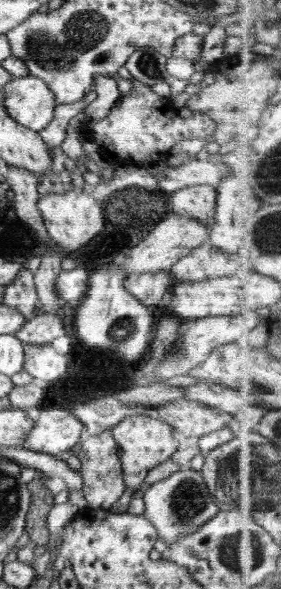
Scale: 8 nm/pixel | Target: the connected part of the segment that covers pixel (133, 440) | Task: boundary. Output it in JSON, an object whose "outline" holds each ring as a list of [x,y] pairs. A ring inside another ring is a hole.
{"outline":[[[140,414],[128,416],[117,423],[112,429],[113,438],[117,443],[119,458],[123,469],[123,480],[126,490],[116,504],[112,504],[110,510],[116,514],[126,513],[132,500],[132,493],[144,486],[144,478],[148,471],[159,463],[167,463],[171,455],[178,449],[178,440],[172,434],[172,426],[165,420],[154,415]]]}

